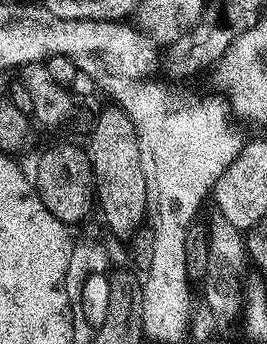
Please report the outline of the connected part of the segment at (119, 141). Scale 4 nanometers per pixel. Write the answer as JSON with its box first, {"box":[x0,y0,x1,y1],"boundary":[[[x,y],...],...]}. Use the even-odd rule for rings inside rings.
{"box":[86,105,148,241],"boundary":[[[107,105],[96,115],[92,136],[86,142],[88,160],[92,166],[94,199],[98,211],[104,214],[104,223],[124,241],[145,222],[148,213],[146,197],[146,176],[142,173],[142,161],[138,153],[138,137],[130,117],[115,105]]]}

